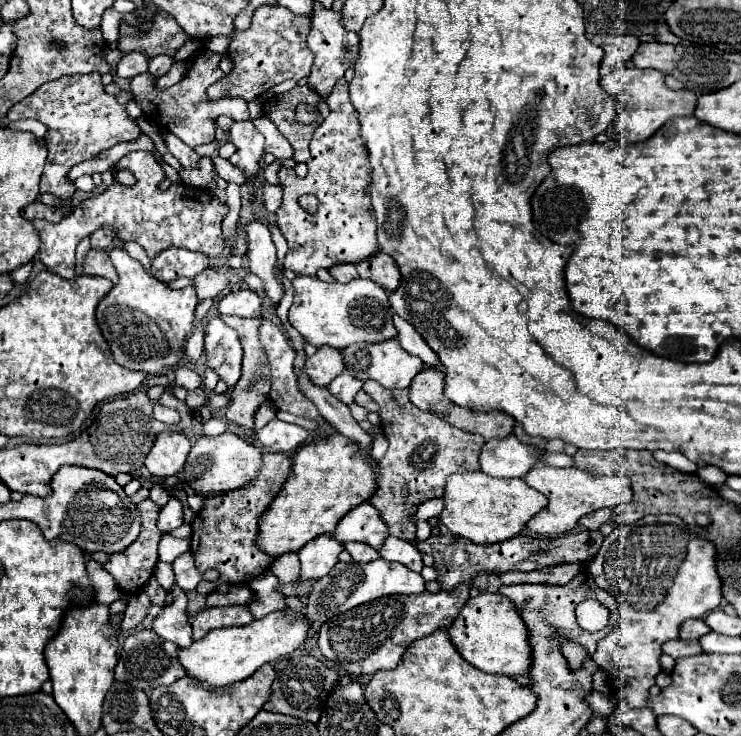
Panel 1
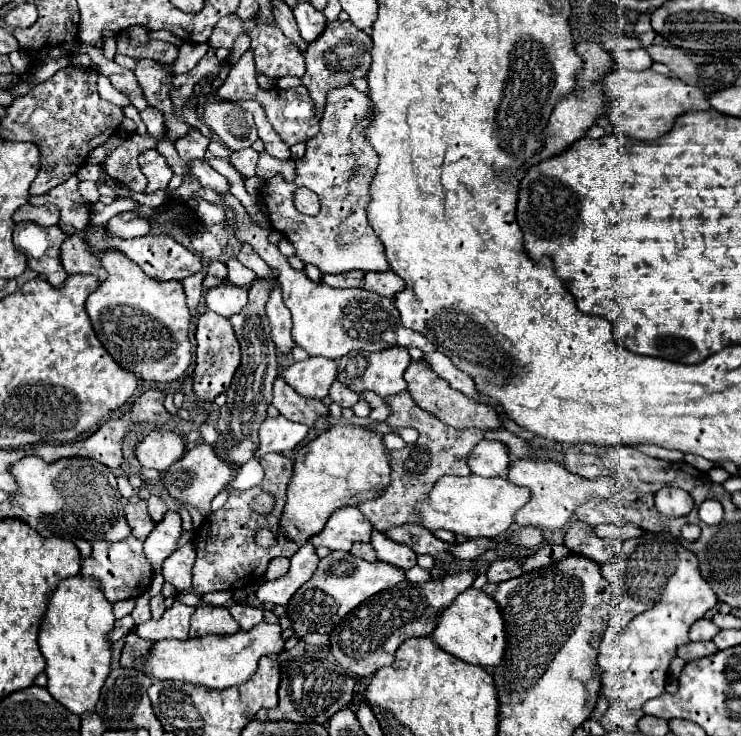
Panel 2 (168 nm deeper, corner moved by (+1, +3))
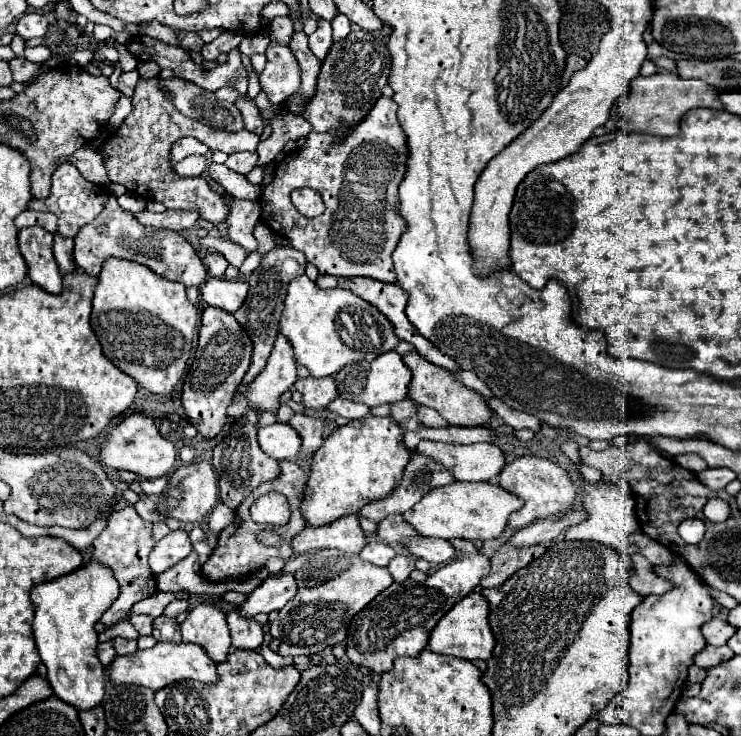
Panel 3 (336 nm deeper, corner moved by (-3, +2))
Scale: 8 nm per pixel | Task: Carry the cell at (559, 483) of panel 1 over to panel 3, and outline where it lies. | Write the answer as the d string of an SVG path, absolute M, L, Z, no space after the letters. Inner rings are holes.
M520 456L520 458L508 462L500 472L498 484L504 490L508 490L524 500L524 506L508 518L508 526L514 530L520 530L520 526L528 526L540 518L562 516L568 510L572 510L574 500L576 500L576 486L572 482L572 478L568 476L568 472L562 466L558 466L556 462L552 462L548 458Z

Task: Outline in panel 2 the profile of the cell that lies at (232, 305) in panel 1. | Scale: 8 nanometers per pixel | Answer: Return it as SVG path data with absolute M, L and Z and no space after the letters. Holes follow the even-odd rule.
M220 283L218 287L208 289L204 299L208 309L220 313L222 317L232 317L234 313L240 313L240 309L244 309L248 303L248 291L232 283Z

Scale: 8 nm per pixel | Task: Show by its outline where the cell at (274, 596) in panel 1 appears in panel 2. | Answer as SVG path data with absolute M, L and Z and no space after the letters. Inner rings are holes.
M232 603L230 605L230 613L238 621L238 625L240 625L242 631L248 631L248 629L256 627L260 621L264 621L262 609L248 607L248 605L242 605L242 603Z

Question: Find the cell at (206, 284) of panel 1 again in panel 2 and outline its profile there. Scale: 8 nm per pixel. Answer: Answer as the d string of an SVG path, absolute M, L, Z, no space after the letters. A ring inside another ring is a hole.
M220 259L212 261L212 263L208 265L208 275L212 275L212 277L218 277L218 279L226 279L226 275L228 275L226 263L224 263L224 261L220 261Z

